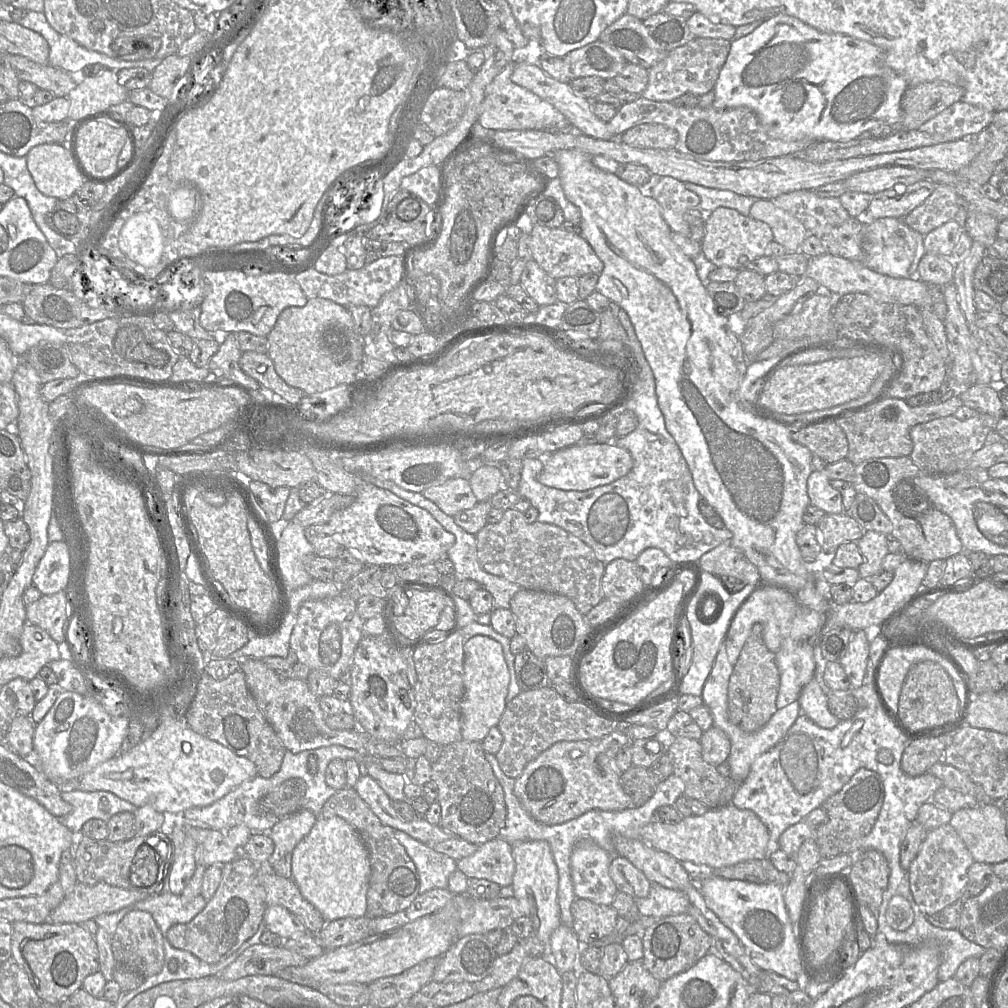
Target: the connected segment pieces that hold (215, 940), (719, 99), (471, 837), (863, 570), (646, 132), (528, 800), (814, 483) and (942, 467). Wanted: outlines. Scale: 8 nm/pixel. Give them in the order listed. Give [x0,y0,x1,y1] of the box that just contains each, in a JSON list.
[[168,856,267,963],[712,14,909,142],[431,739,506,845],[857,531,890,580],[620,124,678,149],[514,731,634,825],[807,470,844,514],[909,413,996,475]]

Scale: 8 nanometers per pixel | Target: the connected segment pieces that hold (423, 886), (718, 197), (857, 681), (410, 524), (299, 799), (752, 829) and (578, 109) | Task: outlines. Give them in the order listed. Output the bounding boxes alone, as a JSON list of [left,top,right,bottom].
[[394,829,458,894],[684,182,758,216],[840,631,869,688],[305,477,455,565],[183,745,365,834],[641,803,769,869],[511,62,619,140]]

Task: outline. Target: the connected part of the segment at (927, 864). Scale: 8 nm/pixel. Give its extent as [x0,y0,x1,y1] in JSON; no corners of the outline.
[908,823,973,915]

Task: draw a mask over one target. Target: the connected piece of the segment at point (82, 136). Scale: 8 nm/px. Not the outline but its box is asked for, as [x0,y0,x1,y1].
[77,121,125,177]

